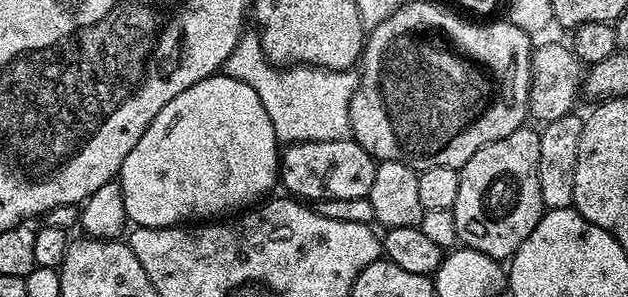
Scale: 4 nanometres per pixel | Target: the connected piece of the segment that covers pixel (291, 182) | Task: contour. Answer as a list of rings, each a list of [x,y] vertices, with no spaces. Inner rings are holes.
[[[351,138],[341,140],[325,140],[324,142],[293,142],[282,151],[279,160],[278,181],[284,186],[286,193],[296,200],[306,200],[318,204],[332,198],[333,200],[353,200],[365,198],[373,188],[373,172],[377,162],[365,148],[361,148]]]

